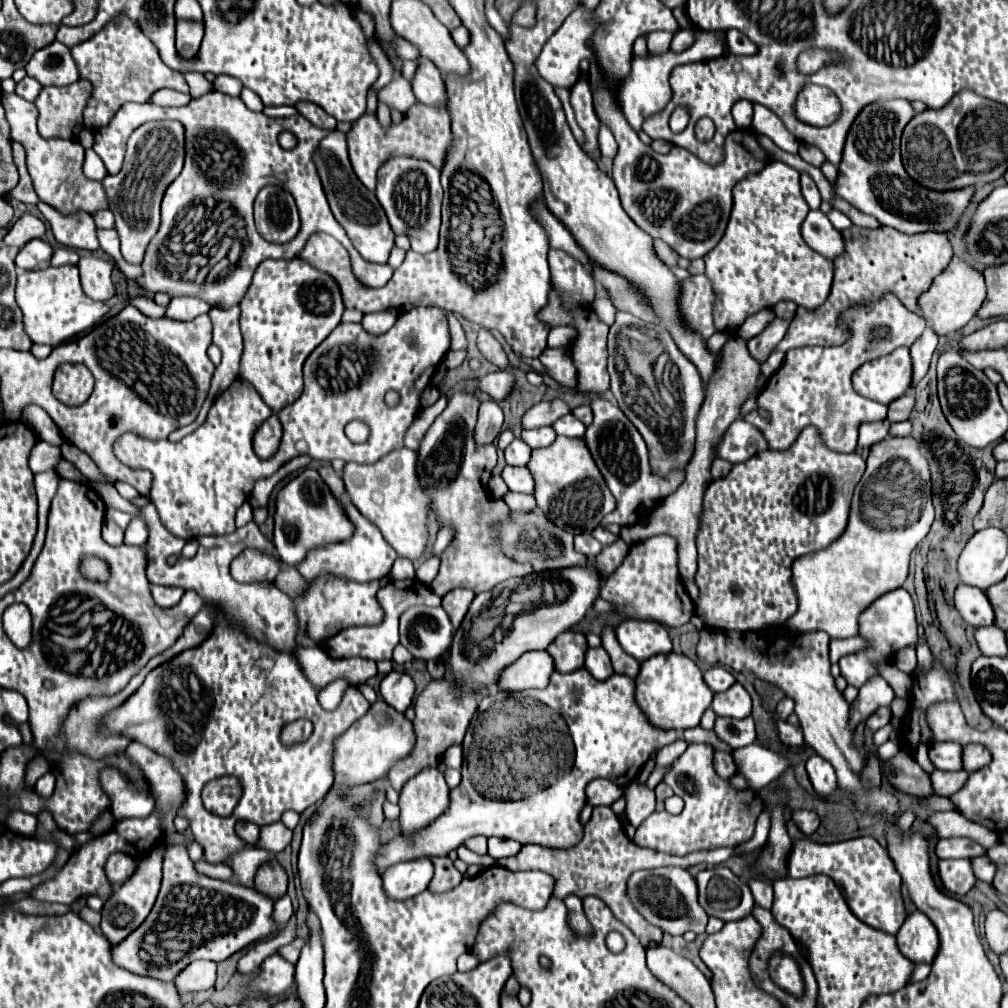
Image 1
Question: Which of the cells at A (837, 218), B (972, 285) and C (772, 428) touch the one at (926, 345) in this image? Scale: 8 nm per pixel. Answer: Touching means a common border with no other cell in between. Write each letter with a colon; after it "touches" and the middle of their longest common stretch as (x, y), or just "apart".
A: apart
B: touches (934, 330)
C: touches (919, 336)

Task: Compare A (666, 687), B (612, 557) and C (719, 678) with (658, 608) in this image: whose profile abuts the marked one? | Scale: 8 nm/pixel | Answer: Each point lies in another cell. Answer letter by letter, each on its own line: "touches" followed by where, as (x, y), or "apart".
A: apart
B: touches (621, 562)
C: apart

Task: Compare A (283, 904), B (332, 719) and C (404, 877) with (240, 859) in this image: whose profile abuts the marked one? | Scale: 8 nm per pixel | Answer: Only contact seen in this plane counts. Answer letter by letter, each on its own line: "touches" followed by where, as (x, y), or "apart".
A: apart
B: touches (233, 853)
C: apart

